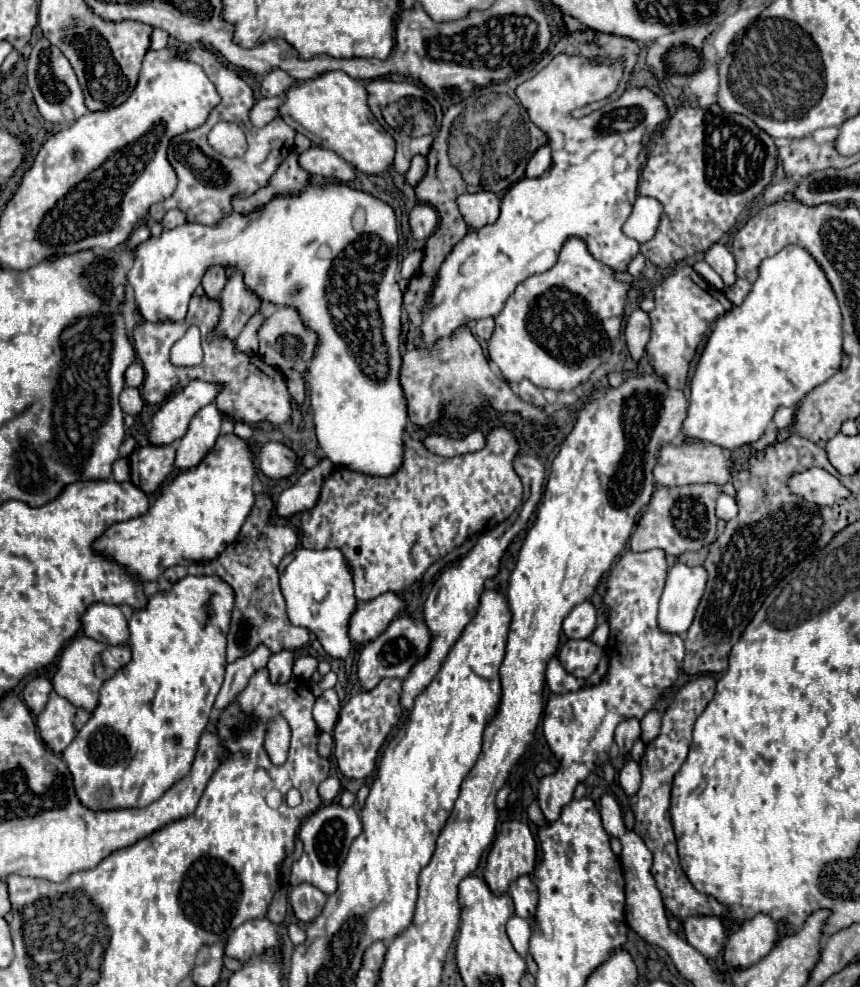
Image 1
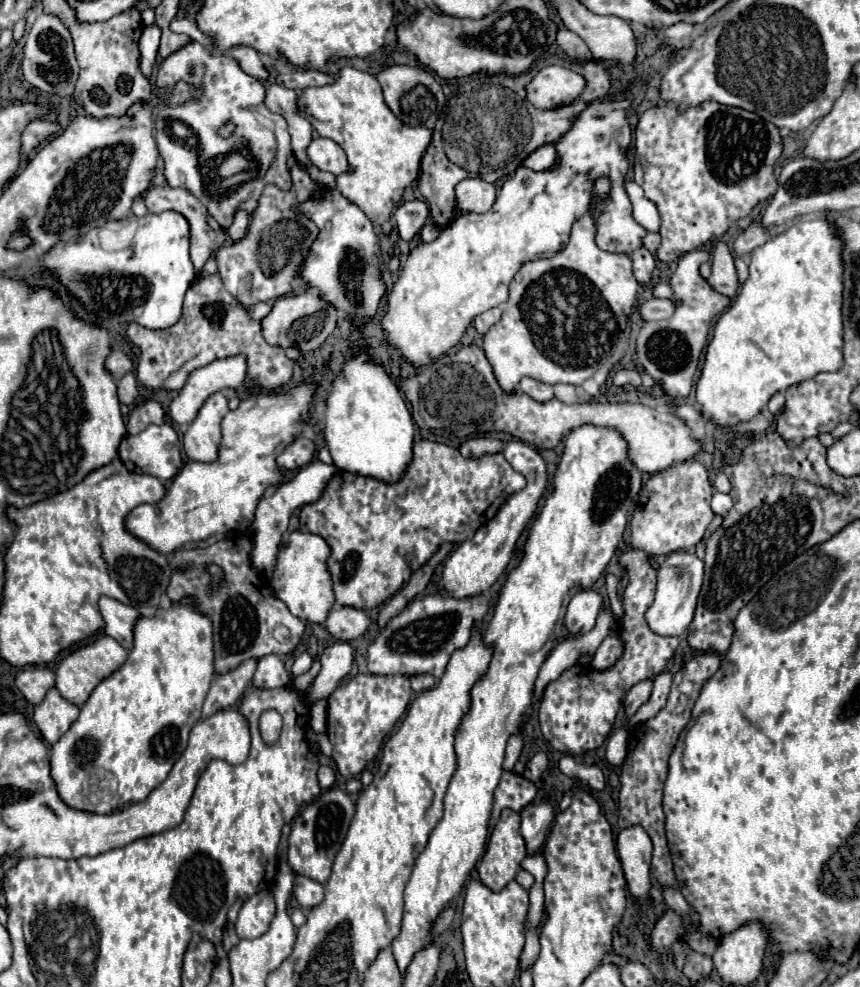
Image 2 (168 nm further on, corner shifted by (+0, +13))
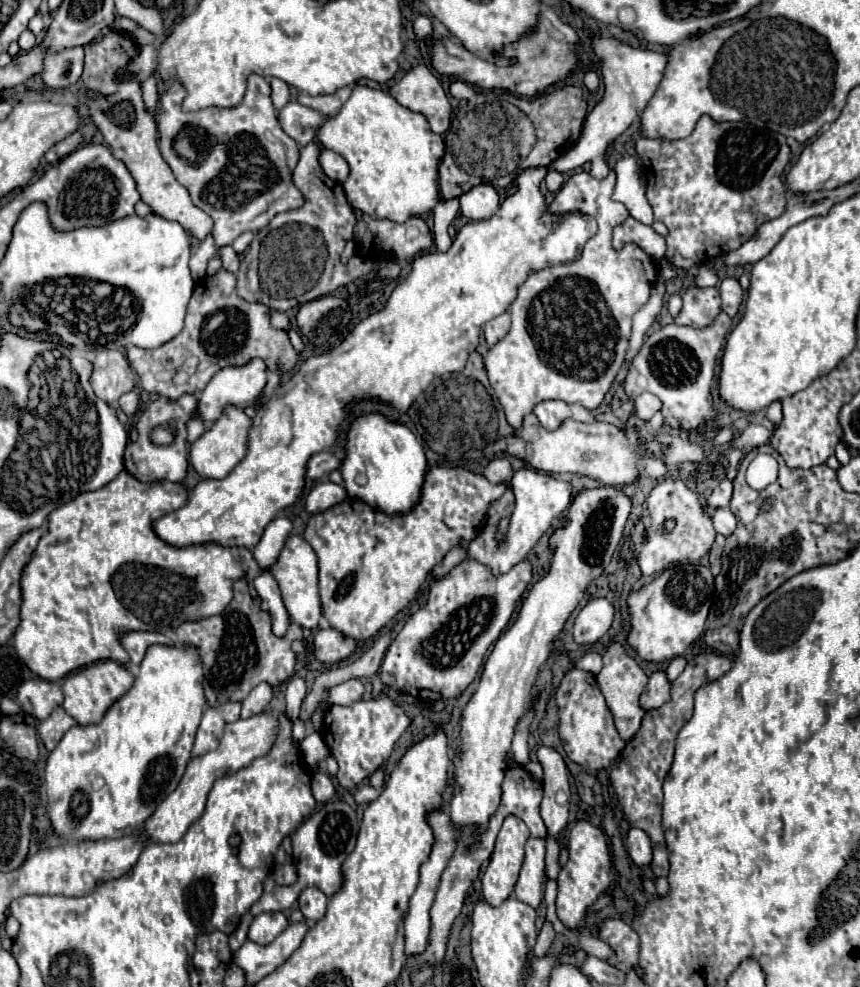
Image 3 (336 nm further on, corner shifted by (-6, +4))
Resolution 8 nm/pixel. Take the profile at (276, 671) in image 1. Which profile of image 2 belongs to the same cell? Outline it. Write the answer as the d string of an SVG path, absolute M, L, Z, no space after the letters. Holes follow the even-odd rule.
M268 655L268 657L260 659L252 681L256 687L274 689L274 687L288 685L292 681L292 673L286 669L280 655Z

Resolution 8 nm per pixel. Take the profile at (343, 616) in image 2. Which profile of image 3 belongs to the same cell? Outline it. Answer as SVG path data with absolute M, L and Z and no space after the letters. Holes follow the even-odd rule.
M326 628L326 630L318 630L314 640L312 640L312 654L318 662L322 664L332 664L332 662L340 662L344 658L348 658L354 648L356 642L352 638L342 636L338 630L334 628Z

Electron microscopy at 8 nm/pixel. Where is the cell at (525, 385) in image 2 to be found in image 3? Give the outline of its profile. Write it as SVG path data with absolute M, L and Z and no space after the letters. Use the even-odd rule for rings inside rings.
M544 400L534 406L534 414L546 430L556 430L564 420L572 418L570 406L562 400Z

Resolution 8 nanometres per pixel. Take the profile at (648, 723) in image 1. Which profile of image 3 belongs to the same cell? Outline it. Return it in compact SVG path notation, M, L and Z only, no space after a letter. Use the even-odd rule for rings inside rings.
M678 656L678 658L674 658L674 660L670 662L670 666L666 668L666 674L668 674L670 682L674 682L674 680L682 674L684 666L686 666L686 658L682 658L682 656Z

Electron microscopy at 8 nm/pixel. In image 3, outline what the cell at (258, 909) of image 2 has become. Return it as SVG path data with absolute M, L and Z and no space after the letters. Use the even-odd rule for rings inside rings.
M262 912L254 918L248 930L248 940L256 944L270 944L286 926L288 918L282 912Z

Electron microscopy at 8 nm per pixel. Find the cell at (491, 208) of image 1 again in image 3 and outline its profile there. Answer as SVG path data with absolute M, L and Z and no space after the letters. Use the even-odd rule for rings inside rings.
M478 184L460 196L460 210L470 220L486 220L500 208L500 198L494 186Z

